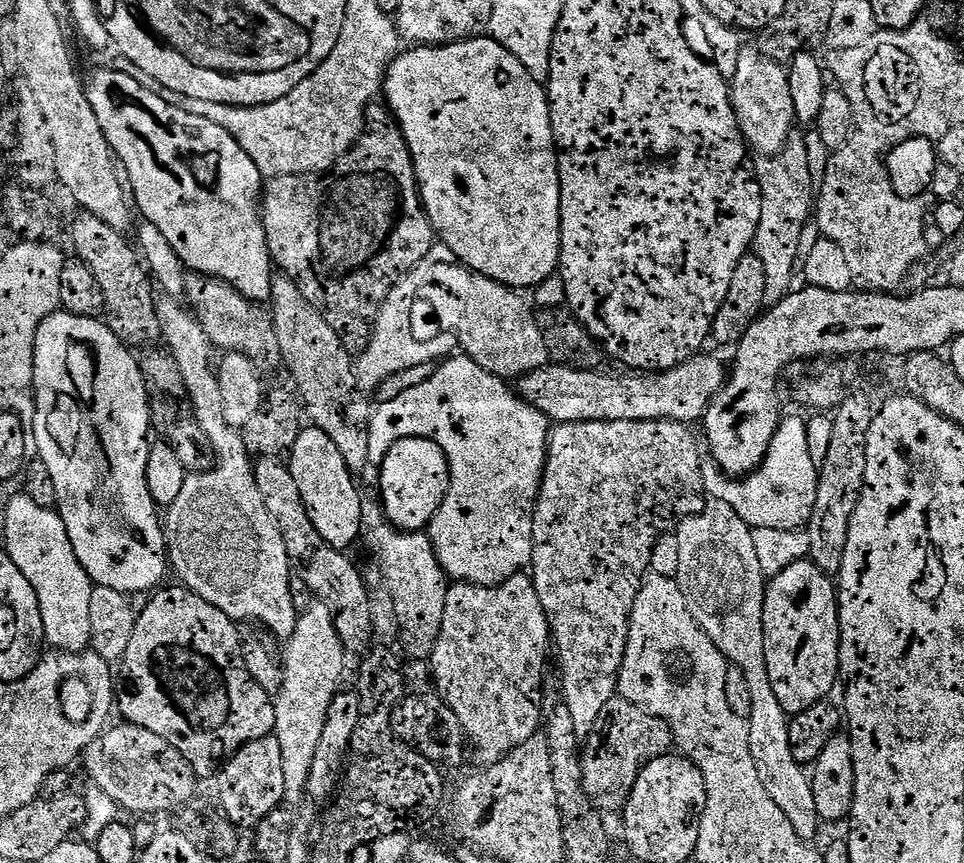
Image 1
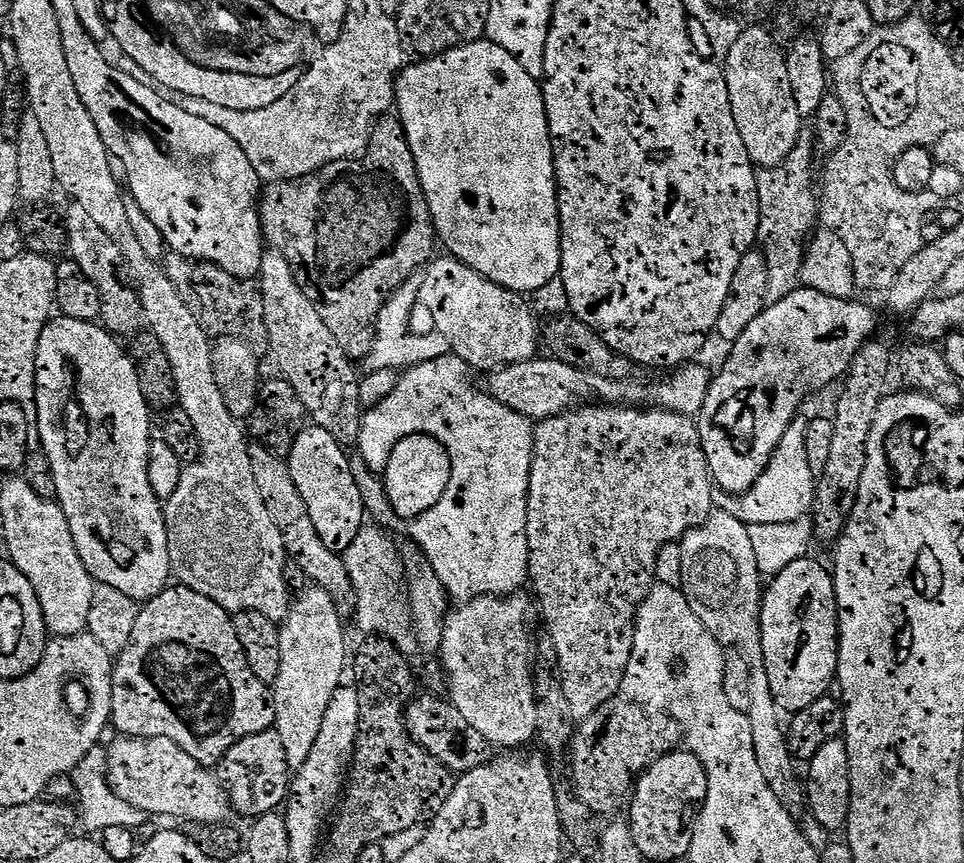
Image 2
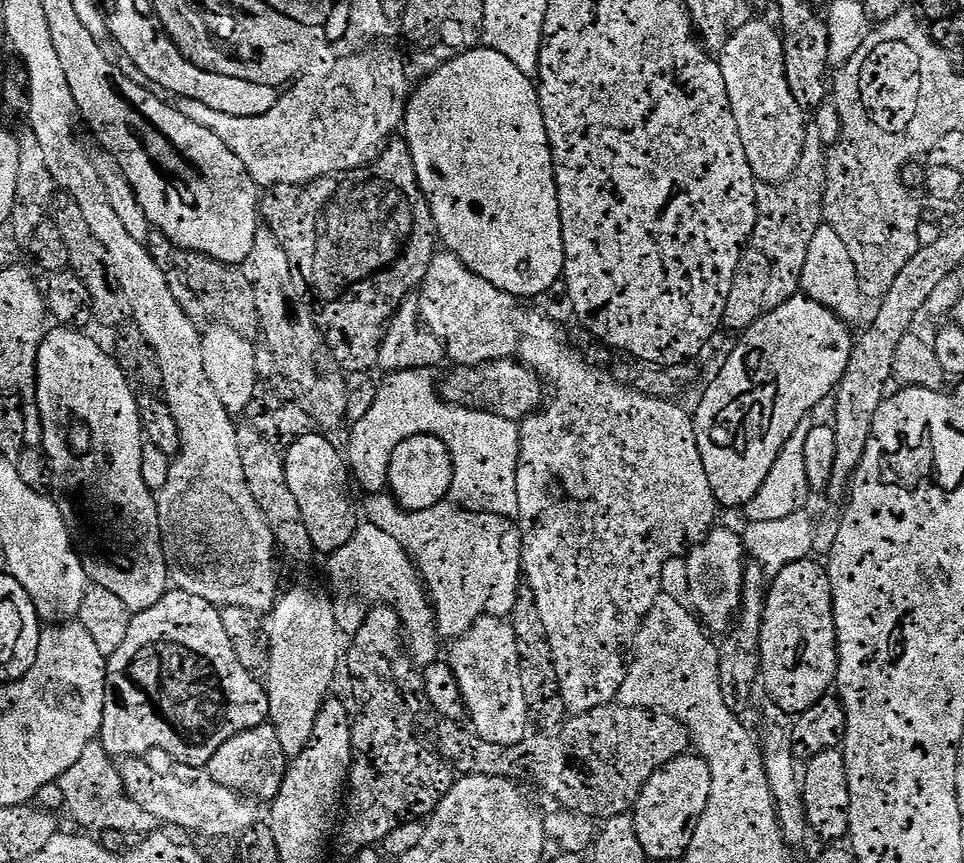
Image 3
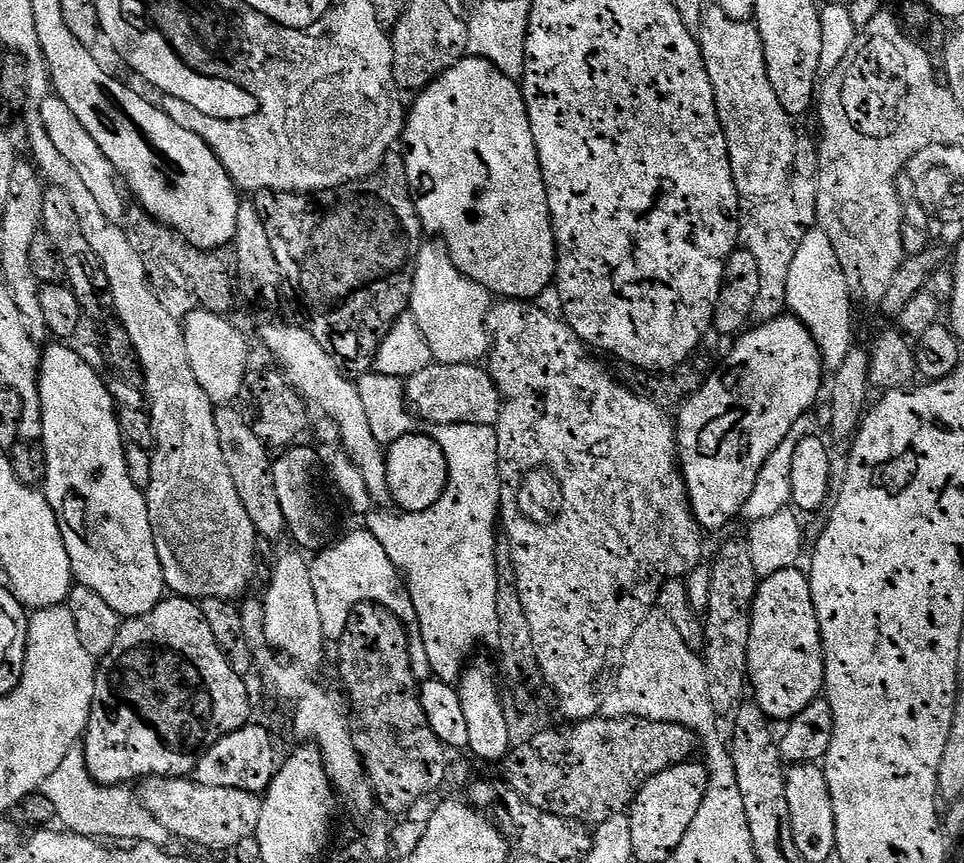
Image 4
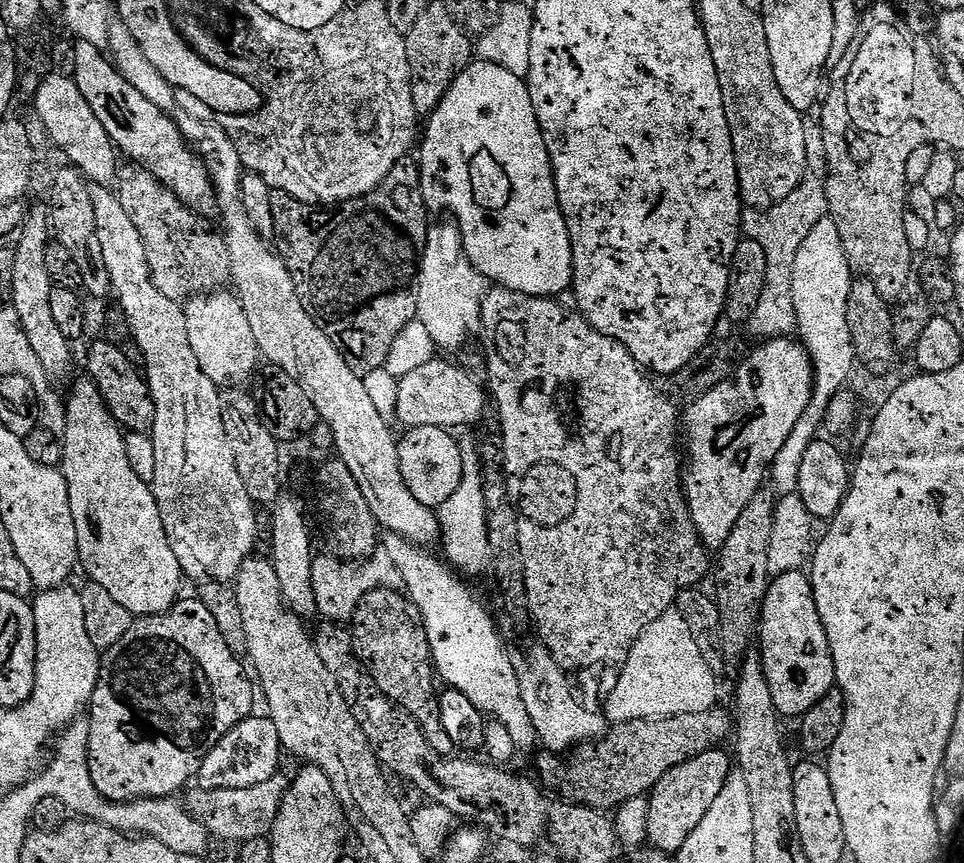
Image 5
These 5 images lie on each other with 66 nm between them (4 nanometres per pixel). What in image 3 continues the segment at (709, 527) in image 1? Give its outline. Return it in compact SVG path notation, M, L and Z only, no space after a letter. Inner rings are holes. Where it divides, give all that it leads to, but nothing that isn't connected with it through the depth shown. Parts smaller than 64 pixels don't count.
M713 527L700 543L692 545L686 553L688 562L686 583L688 596L692 599L691 607L705 629L716 634L723 633L740 611L741 601L744 598L746 567L746 549L741 533L720 527Z

